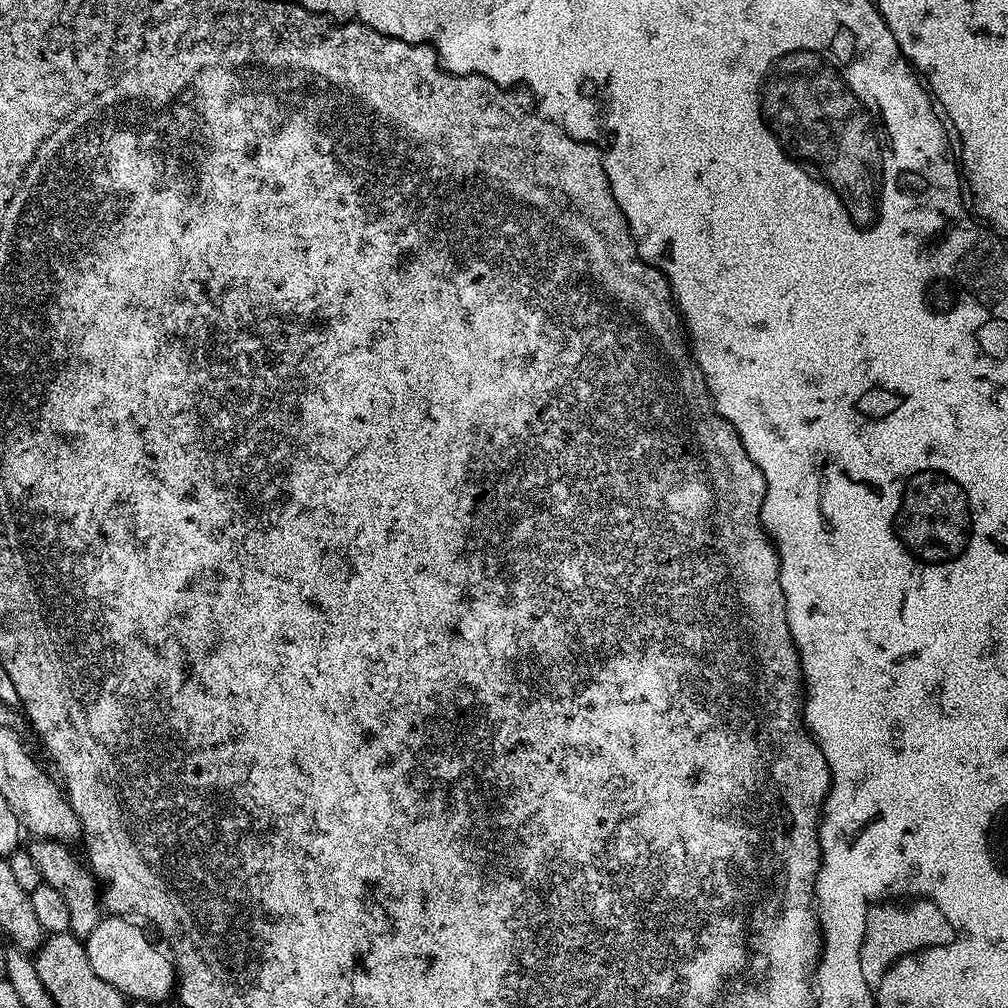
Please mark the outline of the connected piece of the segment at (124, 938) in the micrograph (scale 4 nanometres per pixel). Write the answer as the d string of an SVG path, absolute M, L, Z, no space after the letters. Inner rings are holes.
M105 915L86 938L84 949L90 958L90 966L94 966L94 974L98 974L102 982L110 982L110 986L129 1001L145 1000L148 1004L156 1004L171 992L173 995L178 984L178 972L169 953L159 952L139 926L126 916Z

